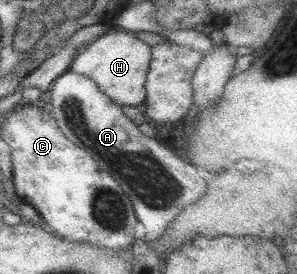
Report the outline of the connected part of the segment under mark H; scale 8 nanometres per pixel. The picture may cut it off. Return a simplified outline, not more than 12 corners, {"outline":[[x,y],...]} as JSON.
{"outline":[[108,28],[69,70],[119,106],[143,105],[151,47]]}

